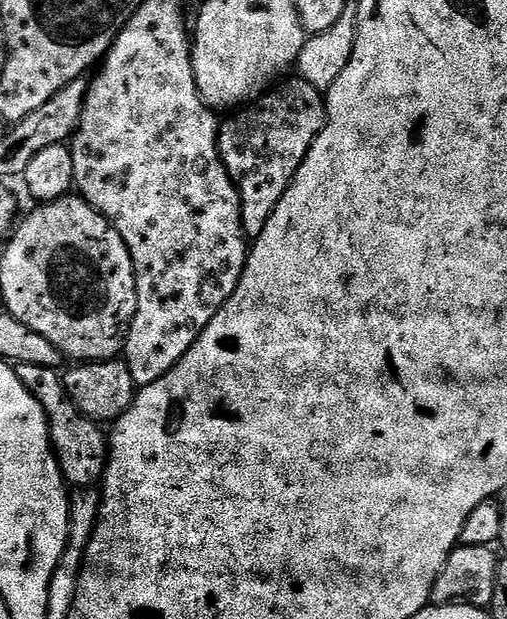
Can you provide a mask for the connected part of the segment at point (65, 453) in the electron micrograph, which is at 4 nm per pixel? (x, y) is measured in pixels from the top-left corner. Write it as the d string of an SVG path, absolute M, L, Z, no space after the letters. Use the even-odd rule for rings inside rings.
M16 366L16 375L22 384L42 404L42 412L48 421L48 435L65 483L72 488L92 488L103 479L104 467L108 465L109 439L97 423L91 422L81 414L70 400L64 387L64 379L59 369L51 370L45 366Z

